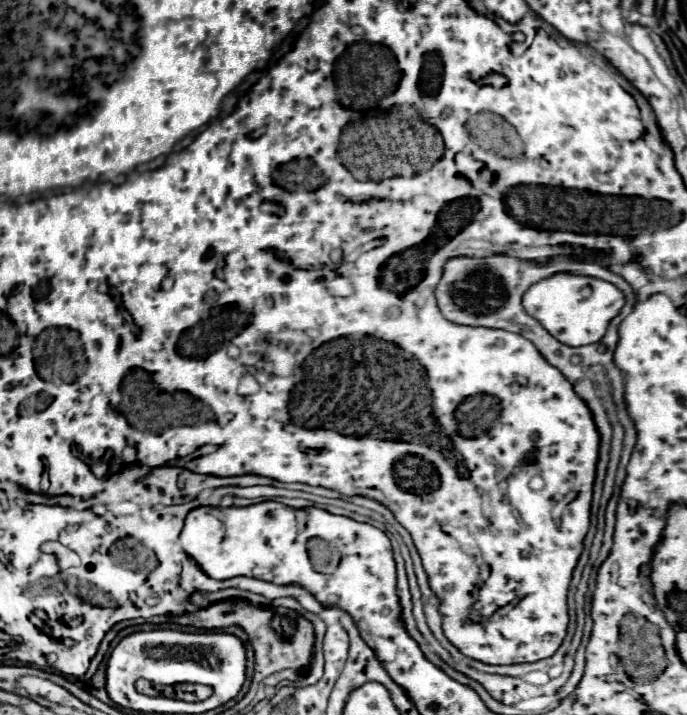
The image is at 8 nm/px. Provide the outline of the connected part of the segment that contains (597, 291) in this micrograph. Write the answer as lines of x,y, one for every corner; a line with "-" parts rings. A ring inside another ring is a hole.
554,273
546,279
540,279
522,295
522,307
526,309
526,313
540,321
540,325
552,337
570,347
598,343
604,337
610,321
620,313
622,305
624,293
616,285
596,277
572,273

